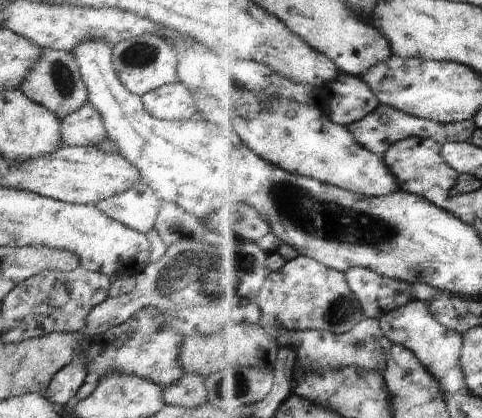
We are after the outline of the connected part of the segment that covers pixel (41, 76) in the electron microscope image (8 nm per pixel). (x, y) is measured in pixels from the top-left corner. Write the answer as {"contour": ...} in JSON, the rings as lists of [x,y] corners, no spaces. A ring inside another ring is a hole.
{"contour":[[[40,49],[40,56],[34,61],[31,71],[25,76],[20,90],[35,103],[46,107],[59,120],[77,111],[88,101],[88,91],[75,56],[65,50]]]}

